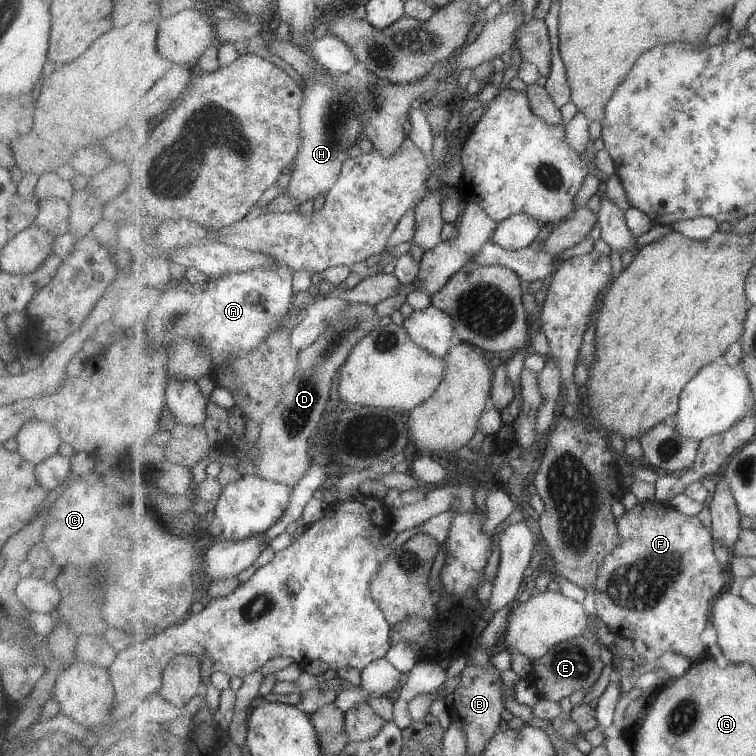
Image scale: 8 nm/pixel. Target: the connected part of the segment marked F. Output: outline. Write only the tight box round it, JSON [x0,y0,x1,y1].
[595,500,727,662]

